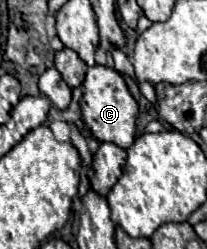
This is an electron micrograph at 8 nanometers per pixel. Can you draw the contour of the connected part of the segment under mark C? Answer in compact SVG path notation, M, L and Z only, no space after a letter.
M95 64L93 68L89 68L89 72L83 80L81 112L83 112L83 122L85 122L87 130L99 142L113 142L121 148L129 148L135 142L139 106L137 106L137 100L131 96L123 76L115 68L101 66L101 64Z

